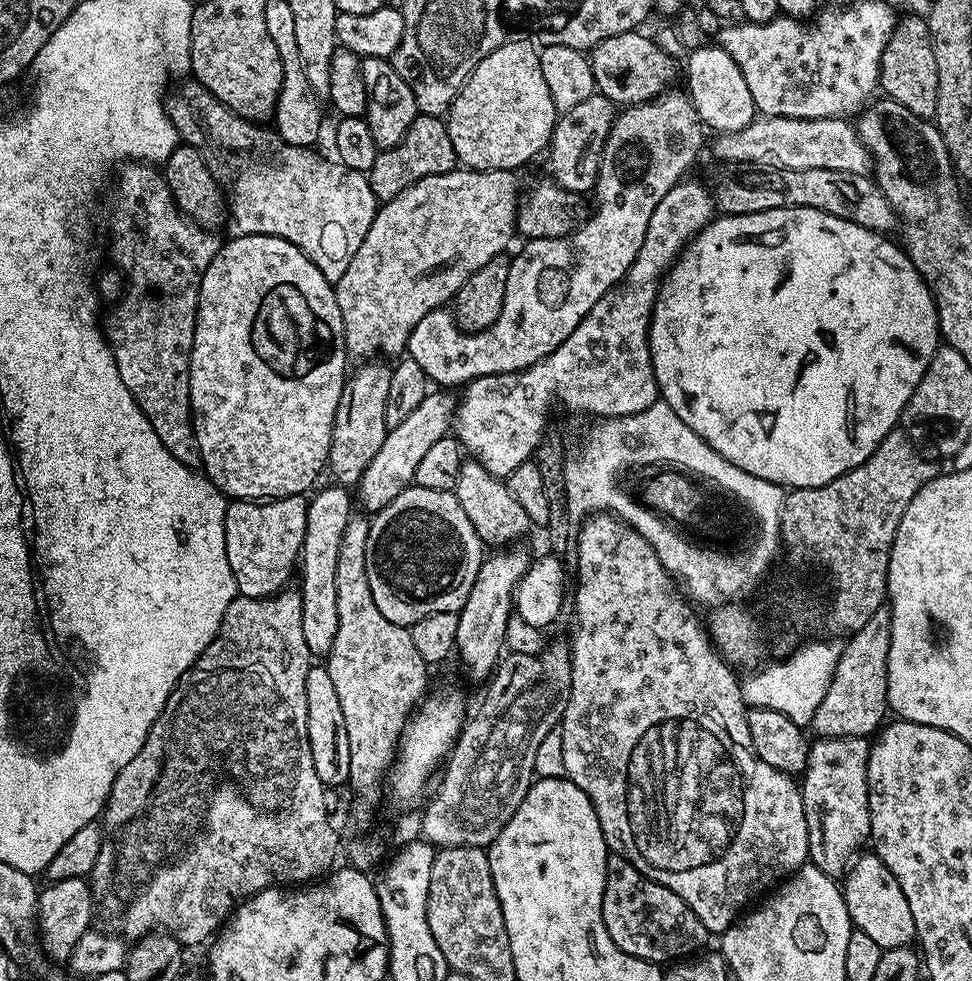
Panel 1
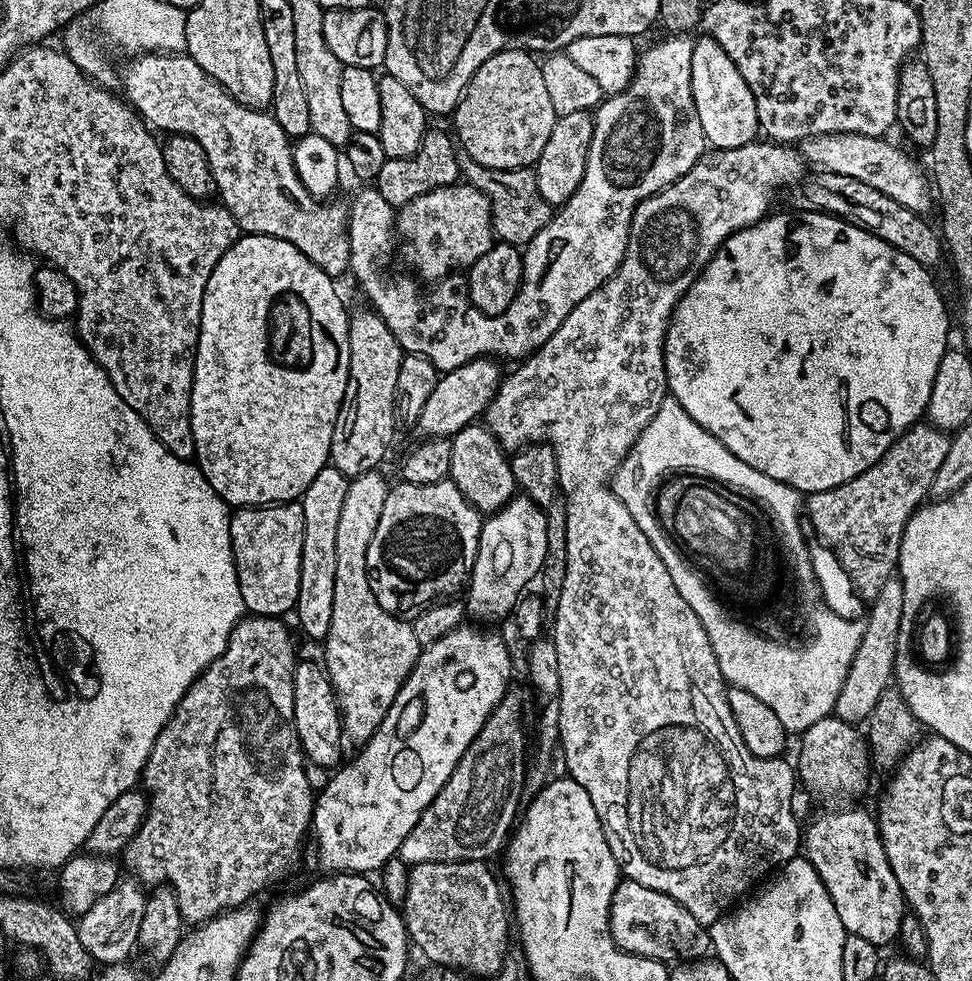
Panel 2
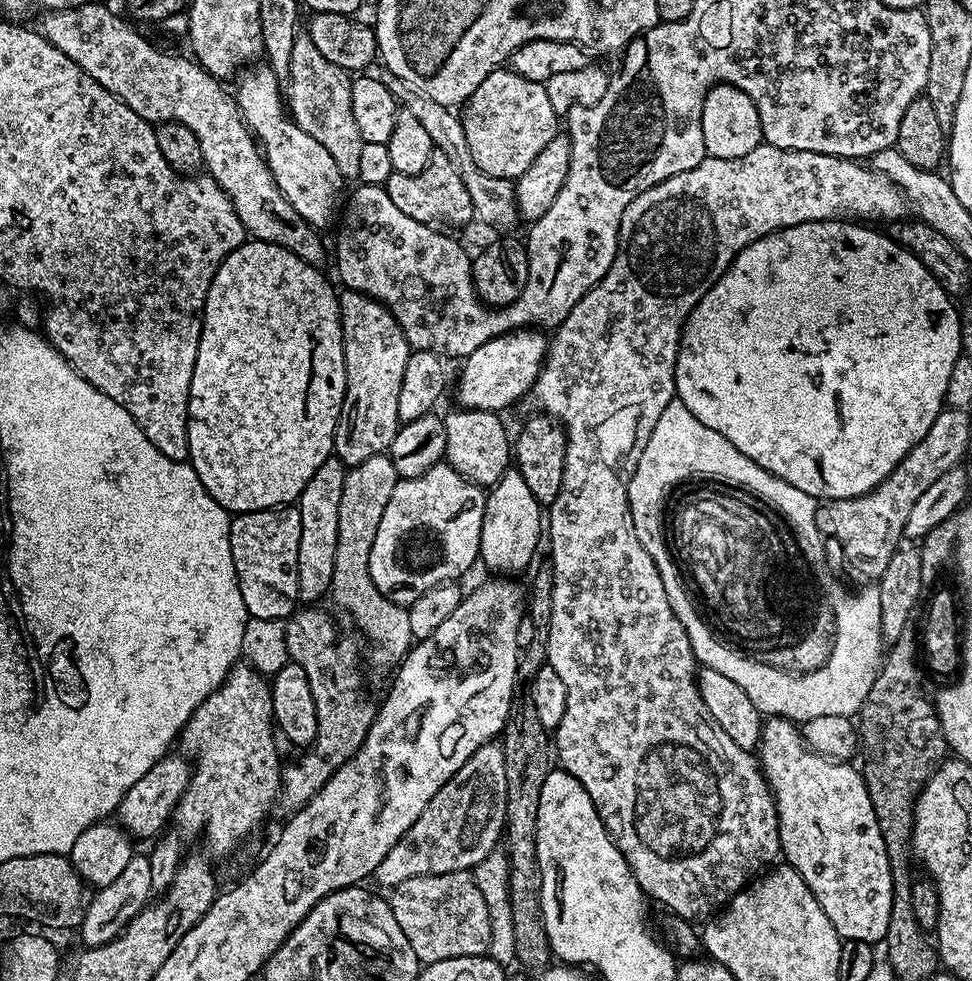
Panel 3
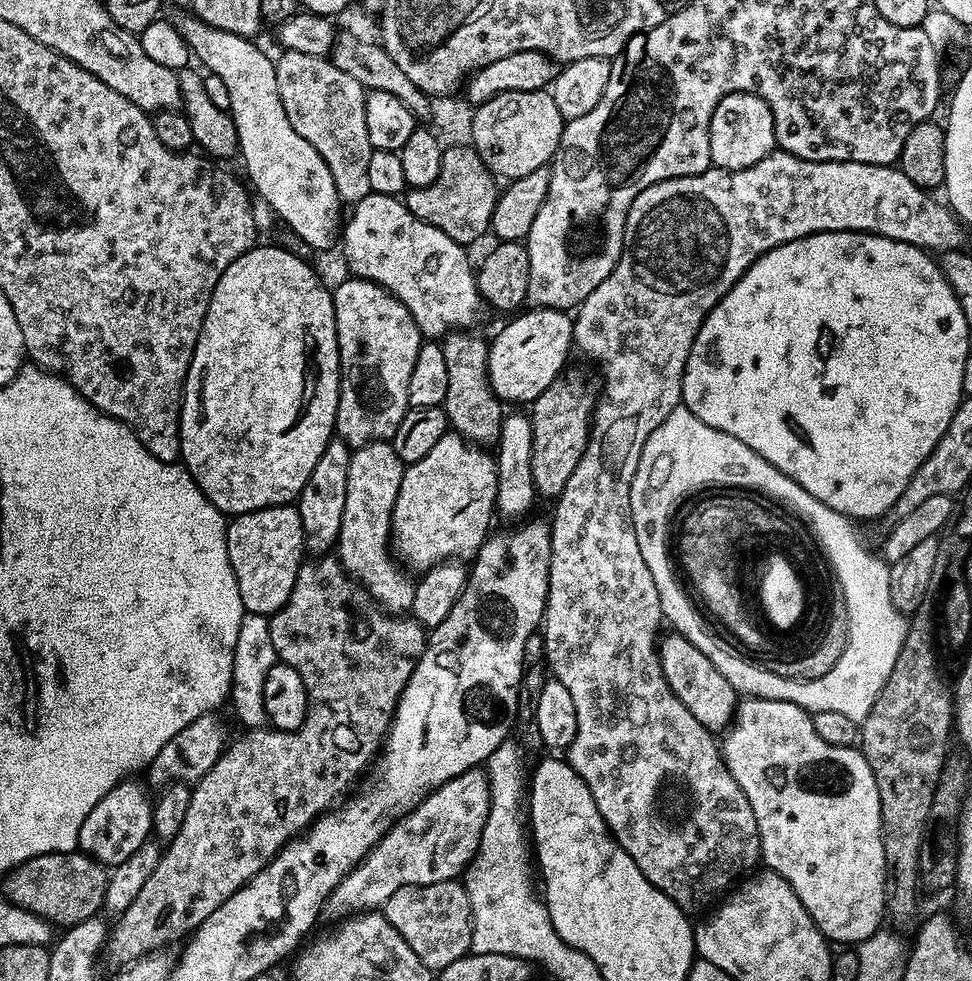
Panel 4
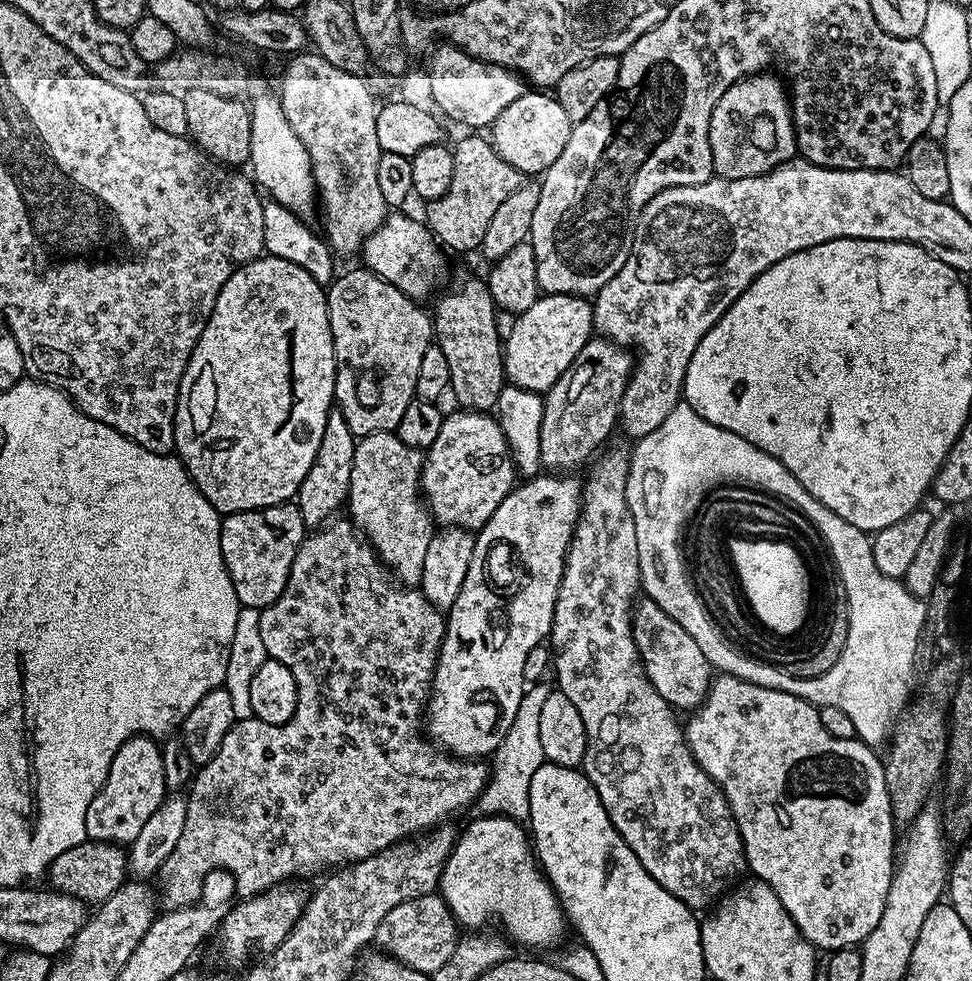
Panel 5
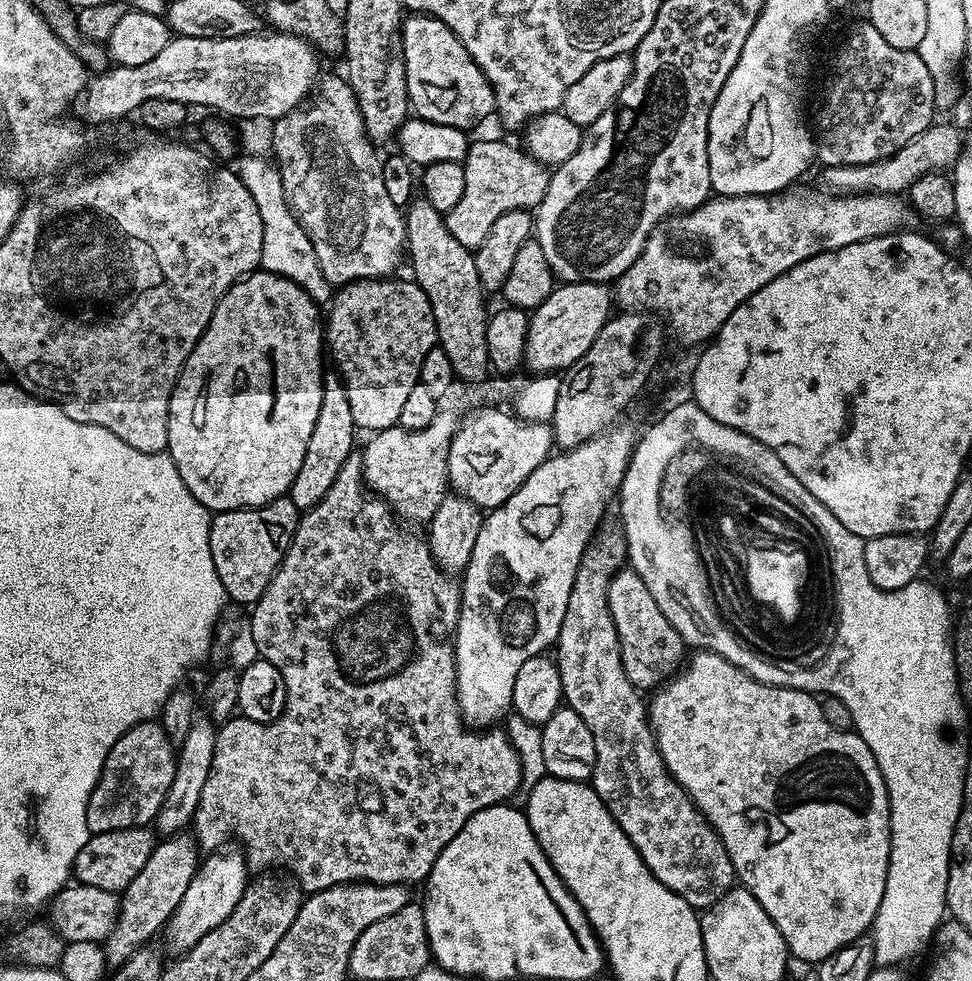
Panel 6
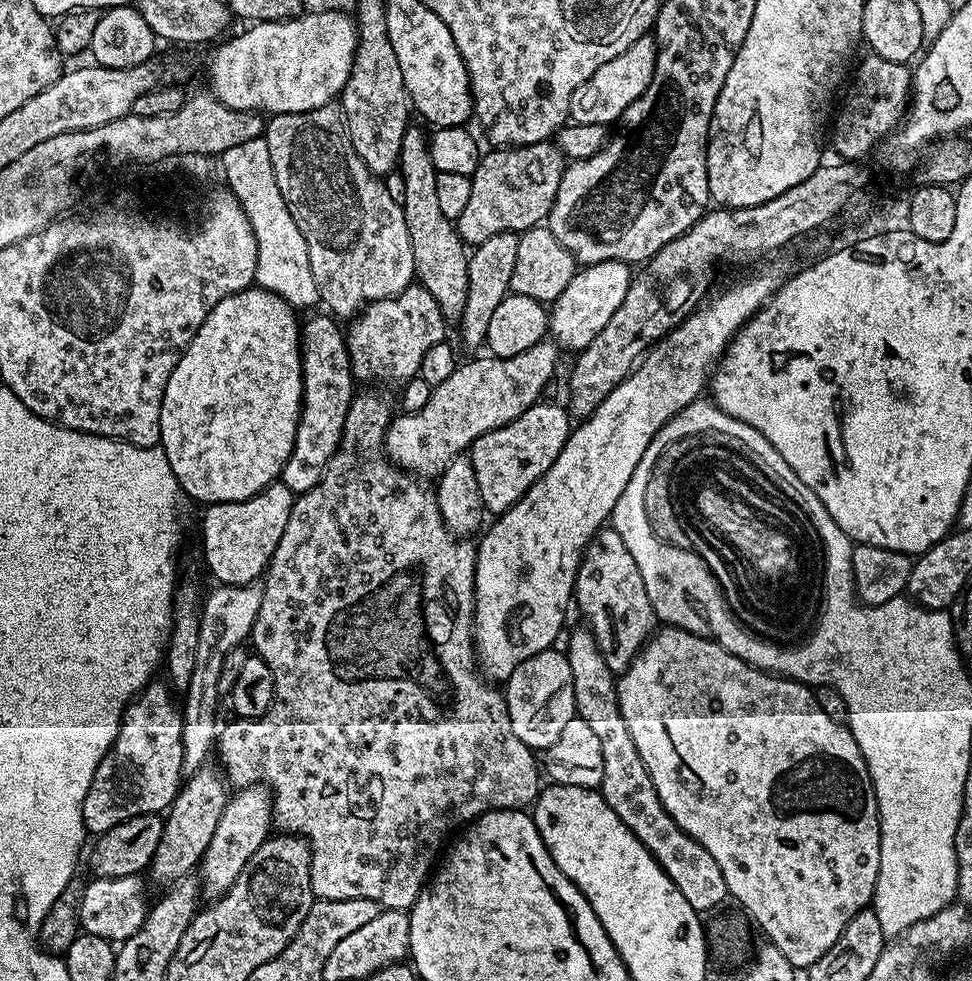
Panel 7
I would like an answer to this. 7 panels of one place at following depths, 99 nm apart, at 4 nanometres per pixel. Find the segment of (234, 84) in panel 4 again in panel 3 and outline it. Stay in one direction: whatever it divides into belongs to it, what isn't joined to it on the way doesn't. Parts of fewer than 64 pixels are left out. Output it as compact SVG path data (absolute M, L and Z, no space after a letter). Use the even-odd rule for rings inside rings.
M260 62L241 71L239 80L240 85L237 86L236 92L234 91L236 105L240 107L248 129L256 137L263 151L264 160L268 163L274 182L282 190L290 206L298 210L298 214L306 223L317 230L324 230L332 219L337 219L341 211L346 177L338 170L331 154L318 142L314 142L314 138L310 138L306 130L302 130L293 122L282 99L281 81L276 79L267 63Z

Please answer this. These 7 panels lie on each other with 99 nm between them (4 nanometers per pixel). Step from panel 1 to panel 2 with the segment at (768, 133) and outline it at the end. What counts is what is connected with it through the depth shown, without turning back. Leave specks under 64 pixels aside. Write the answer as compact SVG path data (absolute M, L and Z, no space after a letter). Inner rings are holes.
M849 132L822 134L803 141L798 151L809 165L825 172L858 178L858 182L866 182L866 186L882 190L886 198L894 198L894 202L906 206L906 210L928 214L928 211L934 208L934 188L925 169L921 165L920 169L898 145L891 144L888 138Z

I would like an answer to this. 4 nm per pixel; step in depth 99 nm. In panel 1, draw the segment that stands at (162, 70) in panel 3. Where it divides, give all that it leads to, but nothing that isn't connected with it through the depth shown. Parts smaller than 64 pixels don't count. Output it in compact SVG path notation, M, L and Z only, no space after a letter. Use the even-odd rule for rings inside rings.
M183 84L176 86L181 88L173 87L167 97L168 116L174 122L181 141L199 150L206 166L224 189L228 211L231 219L236 219L239 231L249 236L277 236L298 246L298 250L302 250L302 254L306 254L306 258L310 258L310 262L314 262L314 266L318 266L334 286L338 278L346 274L350 258L358 254L358 246L362 246L362 238L366 238L376 217L378 201L374 190L370 190L367 175L350 170L350 166L335 158L323 160L312 148L290 146L290 142L282 139L271 127L236 116L200 84Z

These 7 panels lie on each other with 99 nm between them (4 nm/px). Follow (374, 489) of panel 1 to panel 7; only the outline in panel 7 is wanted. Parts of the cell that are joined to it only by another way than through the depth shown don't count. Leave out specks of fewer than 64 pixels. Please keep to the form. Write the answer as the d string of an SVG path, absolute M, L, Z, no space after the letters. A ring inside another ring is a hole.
M620 260L583 265L576 276L570 278L570 286L566 286L566 290L562 290L562 294L551 301L550 311L547 313L547 331L551 339L564 350L579 350L590 346L590 342L598 338L602 326L610 322L614 310L622 306L622 298L626 298L626 290L632 285L633 279L633 269Z

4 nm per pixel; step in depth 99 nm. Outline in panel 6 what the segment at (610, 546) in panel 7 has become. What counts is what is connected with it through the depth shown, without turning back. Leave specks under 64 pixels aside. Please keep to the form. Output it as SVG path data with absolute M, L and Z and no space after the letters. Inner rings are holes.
M635 567L621 568L610 582L608 609L618 634L622 670L626 670L631 684L641 690L656 690L680 671L686 656L684 640L678 630L666 622L666 614L658 610L658 602L654 602L650 590L646 590L644 579L638 578Z

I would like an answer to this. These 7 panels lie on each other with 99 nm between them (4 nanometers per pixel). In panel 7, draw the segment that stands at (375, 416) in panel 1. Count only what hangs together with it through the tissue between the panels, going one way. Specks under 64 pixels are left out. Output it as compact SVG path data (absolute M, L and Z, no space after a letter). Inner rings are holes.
M416 282L409 284L408 288L402 290L397 296L391 296L385 300L375 300L373 304L364 305L359 315L349 324L352 325L346 328L348 357L352 363L353 377L357 381L377 380L380 384L388 384L391 380L407 382L419 373L426 350L430 350L430 346L439 344L445 339L446 321L438 302L434 302L430 290L421 288Z

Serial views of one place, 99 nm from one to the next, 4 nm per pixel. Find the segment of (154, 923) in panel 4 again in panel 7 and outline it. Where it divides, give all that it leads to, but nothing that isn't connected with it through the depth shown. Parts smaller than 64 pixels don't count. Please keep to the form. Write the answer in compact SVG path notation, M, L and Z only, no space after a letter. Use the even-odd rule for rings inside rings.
M357 391L348 407L338 450L329 458L318 486L299 493L293 499L290 522L286 522L286 530L282 530L282 542L278 542L262 580L262 606L258 606L258 618L250 637L255 655L260 656L272 671L274 698L266 714L253 720L232 718L225 728L223 725L219 729L218 764L233 789L248 788L252 784L267 788L272 794L273 825L281 833L302 836L307 840L312 849L310 878L312 895L316 900L366 898L377 901L384 910L408 910L428 883L437 863L436 855L440 847L441 852L445 847L444 839L463 829L483 812L496 812L499 808L527 809L542 791L542 768L537 753L528 748L510 726L505 693L501 689L499 692L496 689L499 687L493 686L477 671L474 643L475 547L471 543L468 545L467 539L453 536L446 522L442 522L435 491L429 485L427 488L423 479L396 467L384 453L384 435L393 419L392 404L382 393ZM404 664L424 664L424 688L407 680L408 668Z

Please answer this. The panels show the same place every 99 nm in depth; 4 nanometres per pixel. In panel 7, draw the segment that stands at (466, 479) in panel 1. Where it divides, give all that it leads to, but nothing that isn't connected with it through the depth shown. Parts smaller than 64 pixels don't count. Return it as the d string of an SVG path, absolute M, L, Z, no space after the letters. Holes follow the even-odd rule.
M409 126L402 138L402 150L400 151L400 163L398 165L398 171L402 174L402 182L406 182L406 194L402 201L402 207L406 218L406 230L410 234L410 250L414 250L415 279L421 288L430 290L430 295L433 296L434 302L438 302L445 321L456 322L459 321L462 310L466 306L469 253L466 251L464 241L456 233L455 223L448 220L446 214L442 214L437 197L437 171L428 153L428 142L429 137L426 132L424 136L423 130L416 128L416 126Z

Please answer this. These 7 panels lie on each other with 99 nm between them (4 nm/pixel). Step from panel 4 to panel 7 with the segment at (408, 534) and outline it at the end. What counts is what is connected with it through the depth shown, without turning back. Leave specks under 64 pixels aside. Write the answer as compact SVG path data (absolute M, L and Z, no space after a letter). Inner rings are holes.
M563 403L531 404L514 422L482 434L472 443L470 455L474 474L478 474L478 486L482 490L482 502L489 513L505 512L526 494L526 490L558 458L562 446L566 446L570 431L570 412Z

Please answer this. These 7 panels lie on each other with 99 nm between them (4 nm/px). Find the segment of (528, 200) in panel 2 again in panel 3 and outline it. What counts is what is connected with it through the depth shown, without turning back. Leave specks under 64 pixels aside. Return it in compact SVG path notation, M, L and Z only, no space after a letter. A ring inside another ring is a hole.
M385 75L383 81L390 94L394 94L396 101L402 105L403 111L414 114L414 118L418 118L418 123L429 132L433 149L446 154L454 170L458 170L458 178L462 178L466 194L470 194L475 219L489 224L492 228L512 228L518 224L516 189L513 181L494 178L486 174L486 170L478 167L478 162L474 162L474 158L470 155L470 146L466 146L466 130L462 126L460 116L453 109L442 106L442 102L434 102L434 98L426 98L421 92L416 92L394 75Z

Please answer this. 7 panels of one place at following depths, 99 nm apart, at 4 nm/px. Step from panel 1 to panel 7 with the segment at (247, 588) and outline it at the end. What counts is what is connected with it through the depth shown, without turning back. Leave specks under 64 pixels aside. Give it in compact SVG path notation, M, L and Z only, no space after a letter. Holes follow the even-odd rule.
M283 482L268 484L261 492L242 502L210 504L203 509L200 536L204 539L204 564L220 584L255 583L272 561L282 530L290 522L294 494Z

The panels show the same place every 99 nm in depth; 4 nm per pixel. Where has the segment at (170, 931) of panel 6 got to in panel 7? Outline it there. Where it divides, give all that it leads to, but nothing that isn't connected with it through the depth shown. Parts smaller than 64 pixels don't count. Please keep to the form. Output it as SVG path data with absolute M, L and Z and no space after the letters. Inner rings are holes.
M252 784L239 789L229 799L228 805L222 810L222 818L218 818L214 838L210 838L210 846L206 846L206 854L198 869L200 891L205 901L216 901L234 886L238 874L242 874L242 866L254 858L254 850L258 850L258 846L268 839L273 826L272 794L267 788Z

